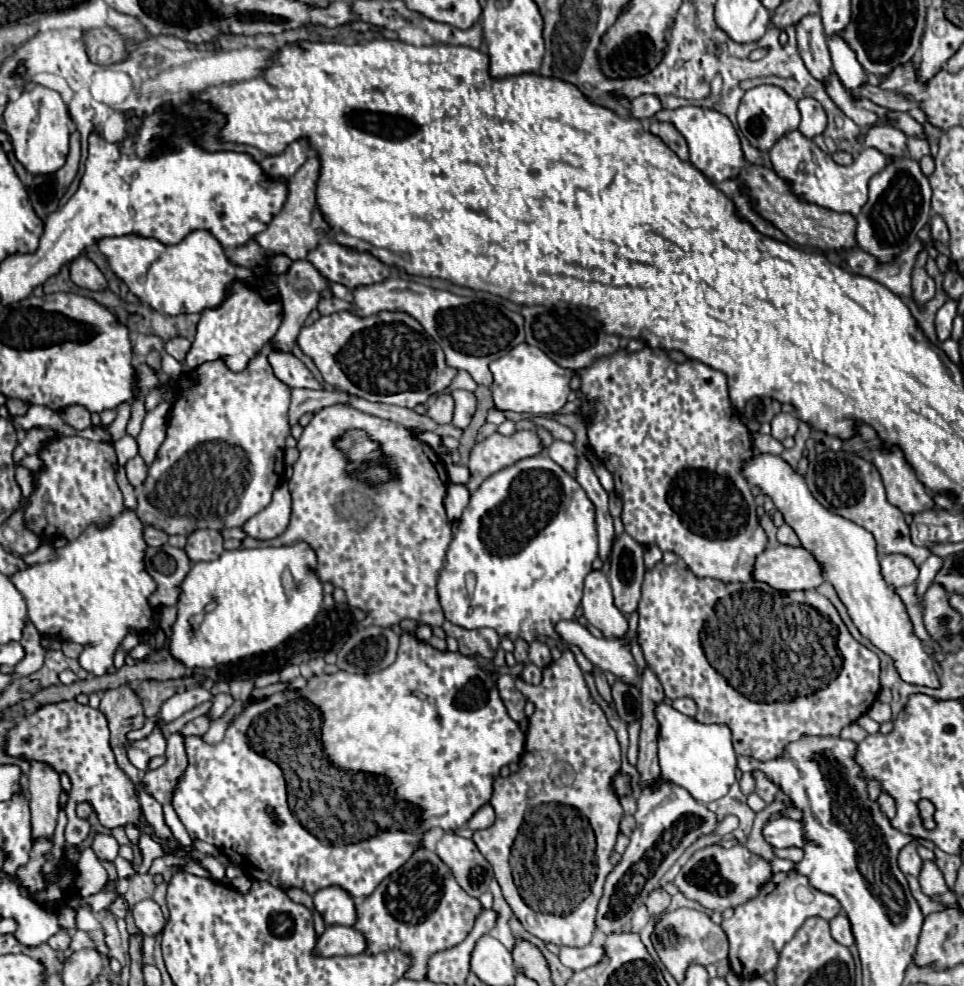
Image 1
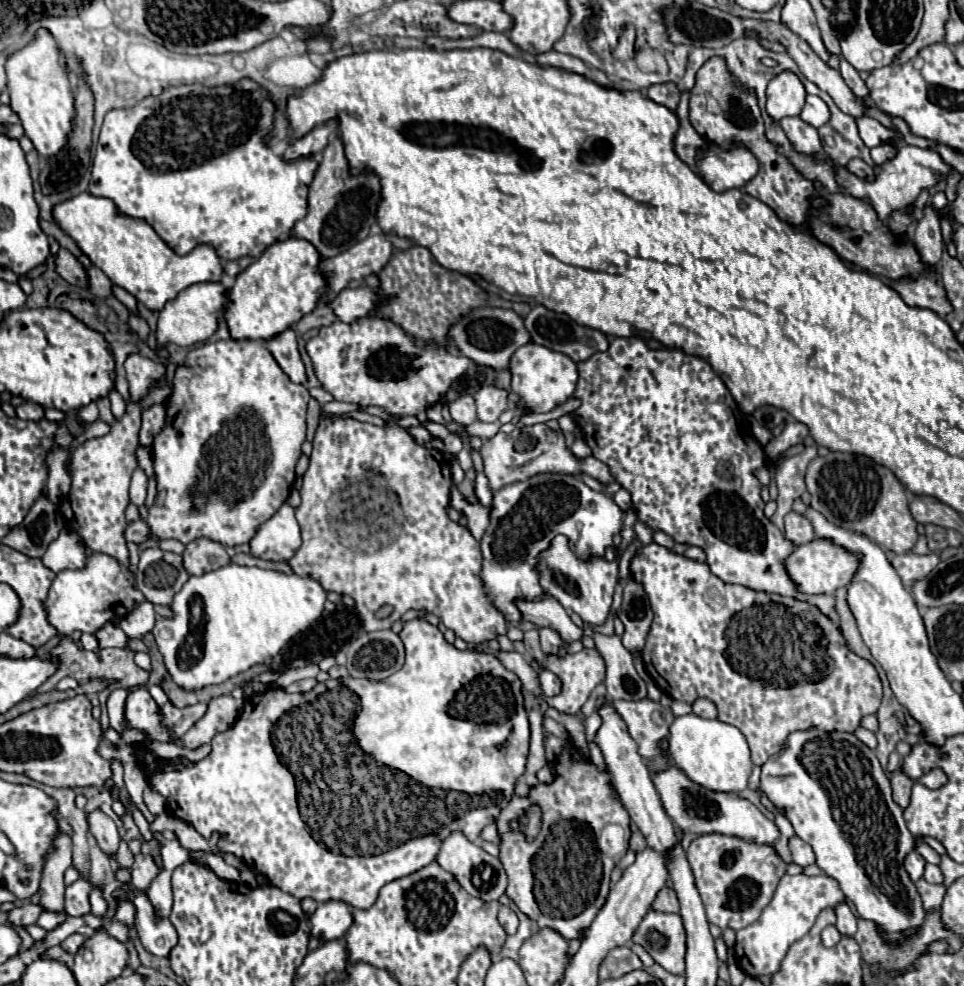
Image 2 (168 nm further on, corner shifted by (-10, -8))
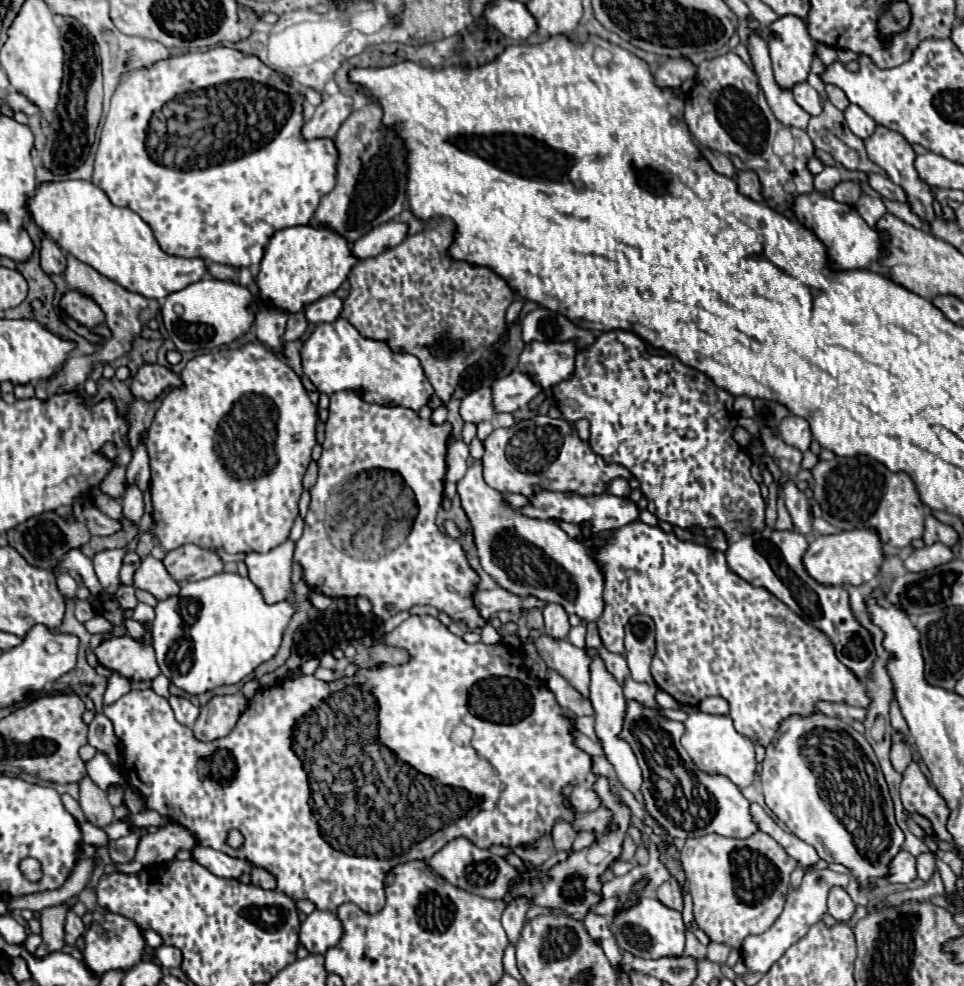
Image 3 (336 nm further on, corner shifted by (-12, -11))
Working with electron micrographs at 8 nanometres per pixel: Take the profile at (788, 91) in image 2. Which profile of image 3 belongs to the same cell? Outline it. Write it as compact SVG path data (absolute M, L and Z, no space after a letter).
M791 14L779 16L773 24L767 26L767 38L769 38L775 80L779 82L779 86L791 90L795 84L805 82L807 74L811 72L811 62L817 56L817 42L809 36L807 24L803 22L803 18L797 18Z

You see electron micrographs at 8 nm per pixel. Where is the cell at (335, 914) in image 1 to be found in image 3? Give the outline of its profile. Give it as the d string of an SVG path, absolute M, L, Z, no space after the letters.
M313 910L305 922L299 928L299 944L309 950L309 954L325 954L331 946L335 946L343 936L343 926L339 918L333 912L323 912L323 910Z

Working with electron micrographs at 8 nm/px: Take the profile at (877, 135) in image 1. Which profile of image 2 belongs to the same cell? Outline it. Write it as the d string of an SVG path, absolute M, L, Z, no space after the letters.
M861 117L857 119L857 125L859 125L859 135L861 139L865 141L865 145L871 149L871 147L879 147L879 143L897 143L897 137L891 129L887 129L885 125L881 125L877 119L873 117Z

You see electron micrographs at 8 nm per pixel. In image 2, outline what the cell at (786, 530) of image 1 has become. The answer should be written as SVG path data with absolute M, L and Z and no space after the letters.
M789 513L789 515L785 517L785 537L787 537L793 545L811 543L811 541L815 539L811 523L809 523L803 515L799 515L799 513Z

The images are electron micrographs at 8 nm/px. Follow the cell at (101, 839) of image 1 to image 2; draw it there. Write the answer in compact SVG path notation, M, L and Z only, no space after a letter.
M101 811L91 813L87 821L89 821L89 831L97 839L97 845L101 847L101 851L105 855L115 855L119 849L119 841L121 841L117 825Z

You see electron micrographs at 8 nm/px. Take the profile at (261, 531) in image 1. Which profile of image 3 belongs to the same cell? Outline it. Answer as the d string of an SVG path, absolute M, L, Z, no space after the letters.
M287 540L267 554L247 554L249 580L261 590L265 602L283 602L293 596L291 590L291 562L295 542Z

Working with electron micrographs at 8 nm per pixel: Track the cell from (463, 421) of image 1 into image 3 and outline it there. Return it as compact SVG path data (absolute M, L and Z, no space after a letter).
M513 370L513 374L507 374L493 384L493 404L497 412L515 412L527 408L539 392L541 386L537 386L531 374Z

